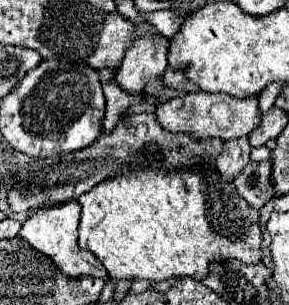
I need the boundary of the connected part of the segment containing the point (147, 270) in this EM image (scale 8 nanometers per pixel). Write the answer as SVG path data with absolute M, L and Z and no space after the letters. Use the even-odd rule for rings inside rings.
M146 167L134 175L120 175L120 179L100 183L86 195L80 195L78 203L82 207L78 245L80 249L92 251L114 281L146 279L160 283L174 277L192 277L202 281L210 271L210 263L214 261L238 259L246 265L262 263L262 231L258 225L260 215L248 207L248 203L234 191L232 183L222 183L222 179L214 175L214 167L192 173L158 171L158 167Z

